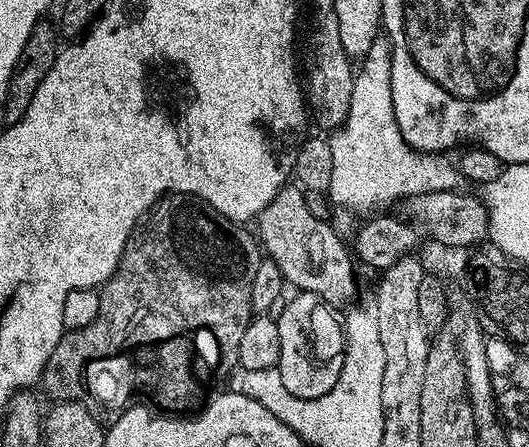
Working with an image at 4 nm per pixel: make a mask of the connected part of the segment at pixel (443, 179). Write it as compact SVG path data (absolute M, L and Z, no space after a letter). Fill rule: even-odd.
M376 41L370 46L368 55L363 57L364 64L355 69L352 78L352 94L350 96L350 110L346 114L344 123L331 133L328 145L330 154L334 157L334 174L330 178L330 186L326 193L340 208L349 208L352 212L368 212L364 214L376 214L387 204L403 202L410 196L426 194L427 192L450 192L461 183L462 177L457 165L452 164L444 154L430 152L417 152L404 141L403 134L394 114L392 105L392 91L390 90L390 66L391 59L386 57L386 48L381 41Z

